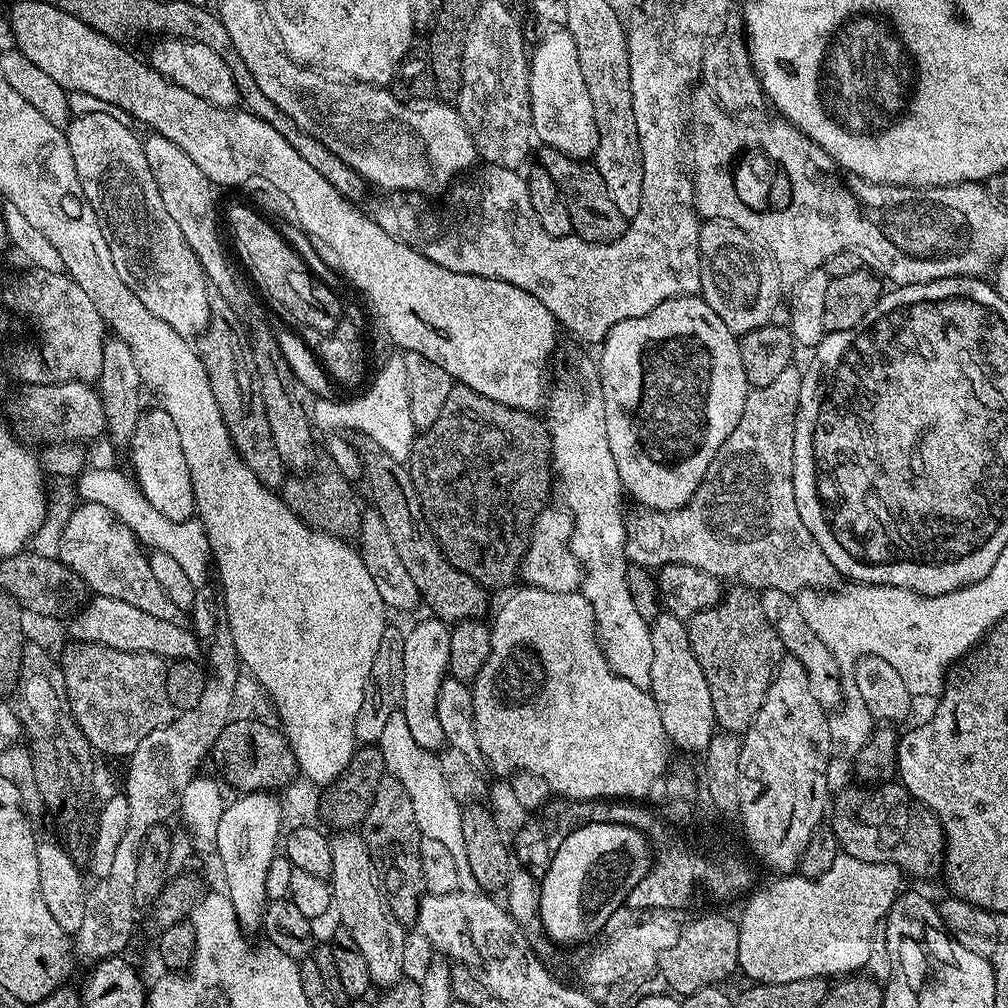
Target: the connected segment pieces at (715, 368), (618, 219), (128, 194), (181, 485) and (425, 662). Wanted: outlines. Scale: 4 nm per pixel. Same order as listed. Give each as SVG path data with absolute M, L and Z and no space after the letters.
M699 295L675 296L654 306L654 310L650 310L650 314L642 314L642 318L630 318L626 322L618 322L618 326L610 330L599 352L598 367L602 382L602 398L606 406L606 438L610 442L610 454L614 454L614 466L618 466L618 478L624 486L625 493L631 499L633 496L638 502L637 505L650 508L653 512L669 512L681 508L698 490L722 442L730 438L746 406L750 385L746 378L746 370L742 370L742 354L737 333L731 332L726 322L722 322L722 318L718 318L718 314L714 314L714 310L710 310L710 306Z
M550 147L540 148L539 167L546 169L550 178L554 178L554 186L562 194L566 202L566 210L570 210L572 231L580 239L591 244L612 244L628 228L628 220L618 206L610 199L610 190L606 190L606 182L602 182L602 174L591 163L560 153Z
M81 112L68 121L66 135L82 194L90 202L94 214L98 214L98 222L110 246L110 258L114 258L114 270L118 278L122 278L122 282L138 296L138 302L142 302L142 306L146 306L154 318L166 322L170 330L185 338L199 337L207 330L210 318L208 277L204 275L194 250L190 250L186 238L182 238L182 230L178 230L174 218L170 218L162 202L162 194L158 194L150 162L146 162L141 137L136 137L123 122L120 116L101 112Z
M152 406L149 412L148 409L141 411L138 424L134 426L130 451L134 483L146 502L150 502L150 506L154 506L158 514L170 518L170 522L193 519L196 516L196 499L190 482L190 470L182 455L182 441L178 439L178 430L174 427L170 414L166 414L159 406Z
M439 618L420 621L404 638L402 654L402 698L400 708L410 726L414 740L426 751L436 754L445 747L442 726L438 723L436 702L438 690L448 676L450 662L450 628Z

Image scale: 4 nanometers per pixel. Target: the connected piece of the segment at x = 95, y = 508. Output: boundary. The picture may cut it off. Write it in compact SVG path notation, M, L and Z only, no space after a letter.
M87 502L77 505L60 532L58 556L64 565L79 574L97 596L122 598L122 602L130 602L130 606L138 606L138 610L146 610L146 614L154 614L154 618L176 620L178 610L155 581L148 556L136 535L116 519L116 515L106 510L106 506Z

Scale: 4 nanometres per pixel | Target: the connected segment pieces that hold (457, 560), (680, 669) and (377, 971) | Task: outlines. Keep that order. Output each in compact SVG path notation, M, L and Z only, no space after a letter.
M456 384L450 390L450 394L447 395L446 404L442 406L442 414L439 415L437 419L435 419L434 424L430 426L429 429L421 431L419 435L417 435L416 439L412 441L412 453L409 454L408 459L406 461L406 467L408 469L408 473L410 474L410 478L414 482L414 490L416 492L416 497L420 499L420 509L422 510L422 514L424 515L424 523L427 524L428 529L434 534L434 538L440 544L440 550L443 552L444 557L447 558L449 562L451 562L454 567L458 569L459 572L465 572L466 574L470 574L479 584L483 584L485 589L493 590L492 588L504 588L507 584L515 585L518 580L518 573L520 571L520 562L524 559L524 549L528 547L528 537L532 534L532 527L534 526L534 522L538 518L538 514L543 512L545 508L549 507L550 500L548 500L548 495L551 497L554 492L554 477L552 475L552 436L548 433L548 425L545 423L543 419L539 420L539 415L523 412L522 410L518 410L517 408L511 408L510 406L502 406L498 402L494 402L490 398L486 398L482 394L478 394L474 390L470 390L466 387L465 384Z
M661 610L650 622L650 646L654 646L654 663L650 666L650 691L669 741L686 752L703 753L704 748L710 746L710 738L716 735L718 725L714 702L710 702L710 686L706 686L706 674L702 674L702 666L698 666L698 658L694 658L694 650L690 646L687 623L674 614Z
M336 830L331 833L330 858L332 874L330 887L335 911L340 911L340 920L348 931L351 947L356 948L366 958L366 970L370 970L373 985L387 990L398 983L404 972L404 932L405 925L388 905L388 893L370 858L363 835L356 830Z

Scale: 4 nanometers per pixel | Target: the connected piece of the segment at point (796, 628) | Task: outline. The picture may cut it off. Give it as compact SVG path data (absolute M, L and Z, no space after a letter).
M766 588L759 593L759 597L762 614L770 618L770 626L774 626L785 653L791 659L802 662L802 670L806 670L806 678L810 678L810 690L814 693L814 699L825 710L839 709L846 696L844 684L840 681L842 666L834 658L834 654L824 648L824 643L814 634L814 630L806 626L806 618L802 618L802 610L798 606L796 596L791 592Z

